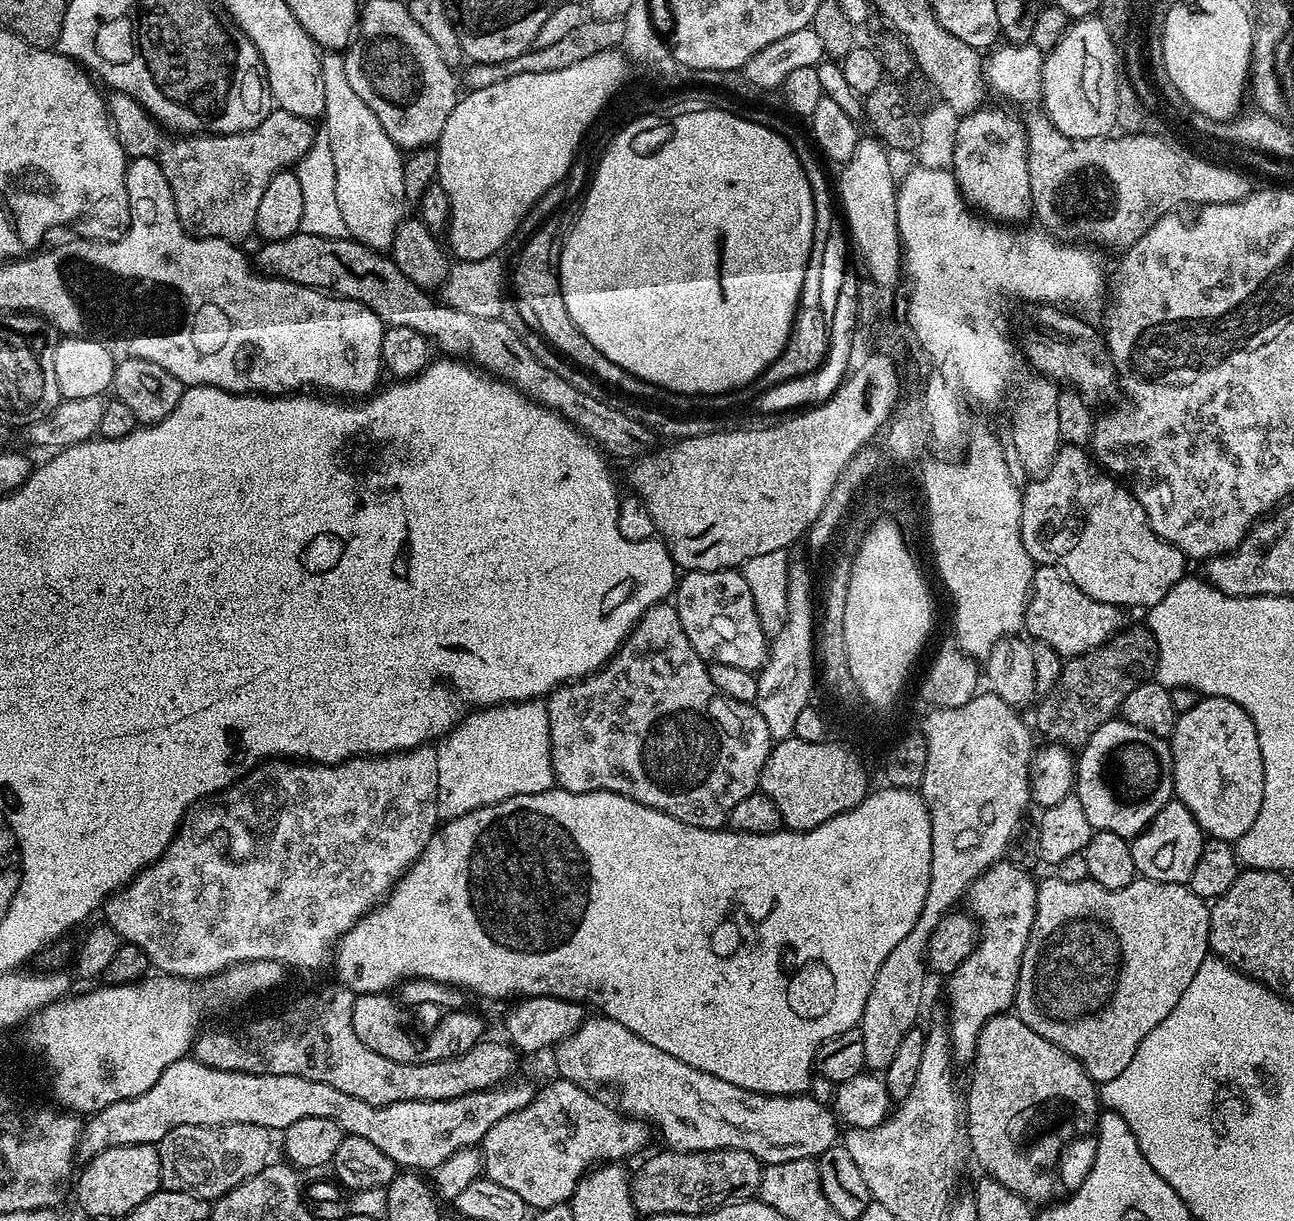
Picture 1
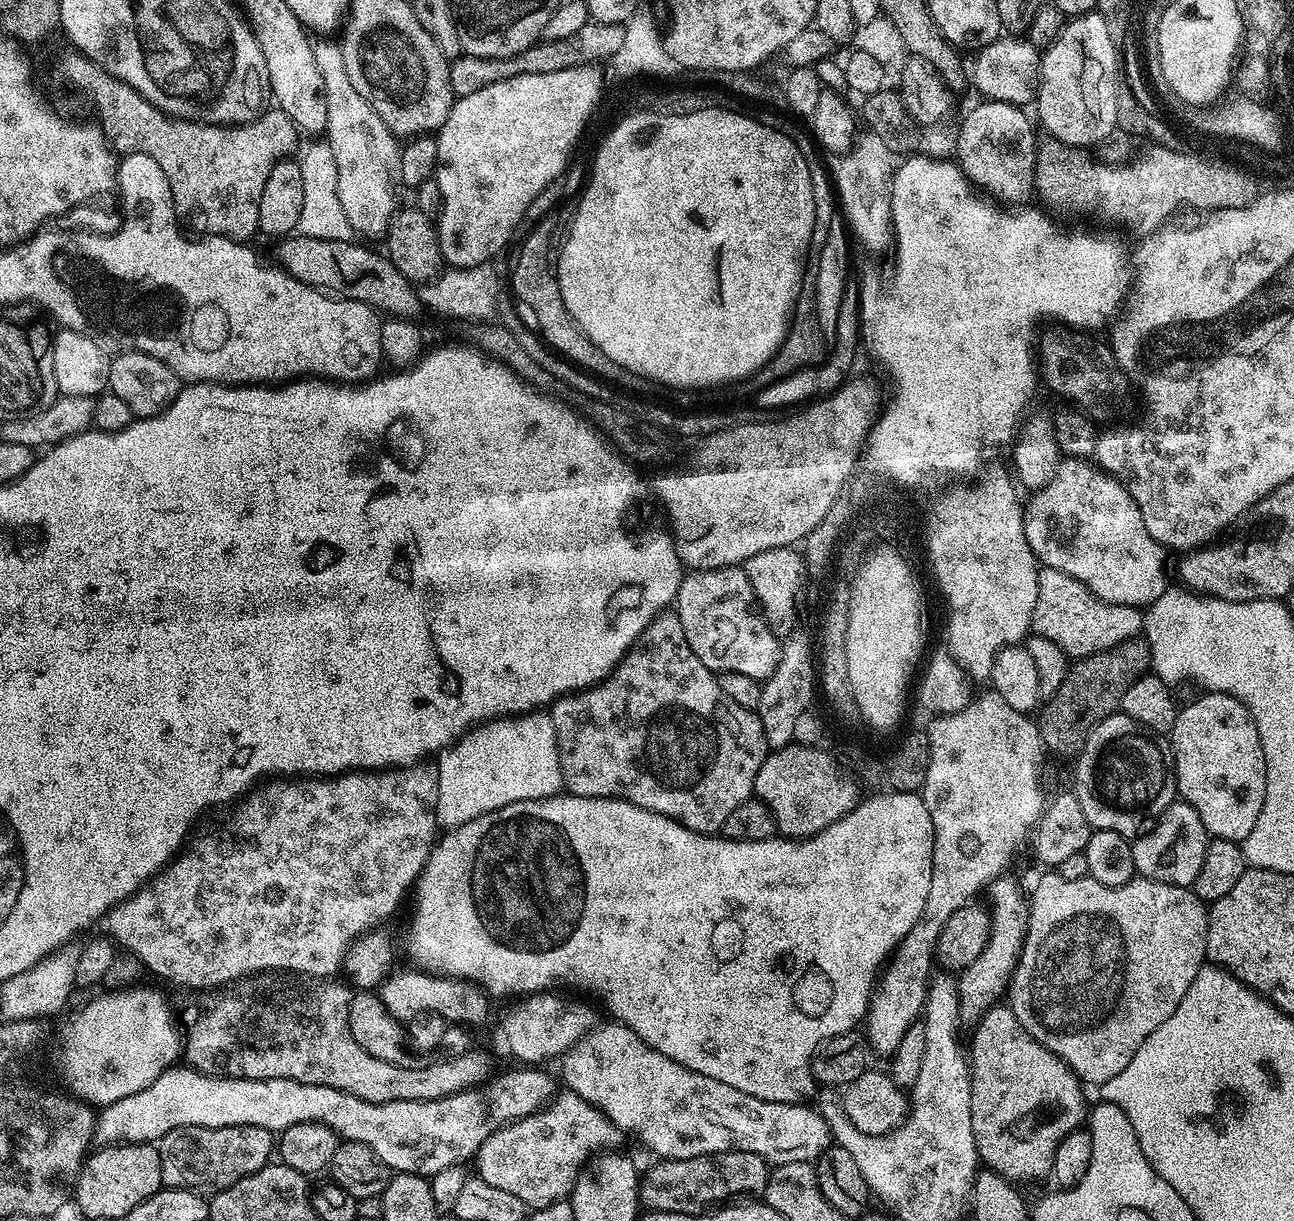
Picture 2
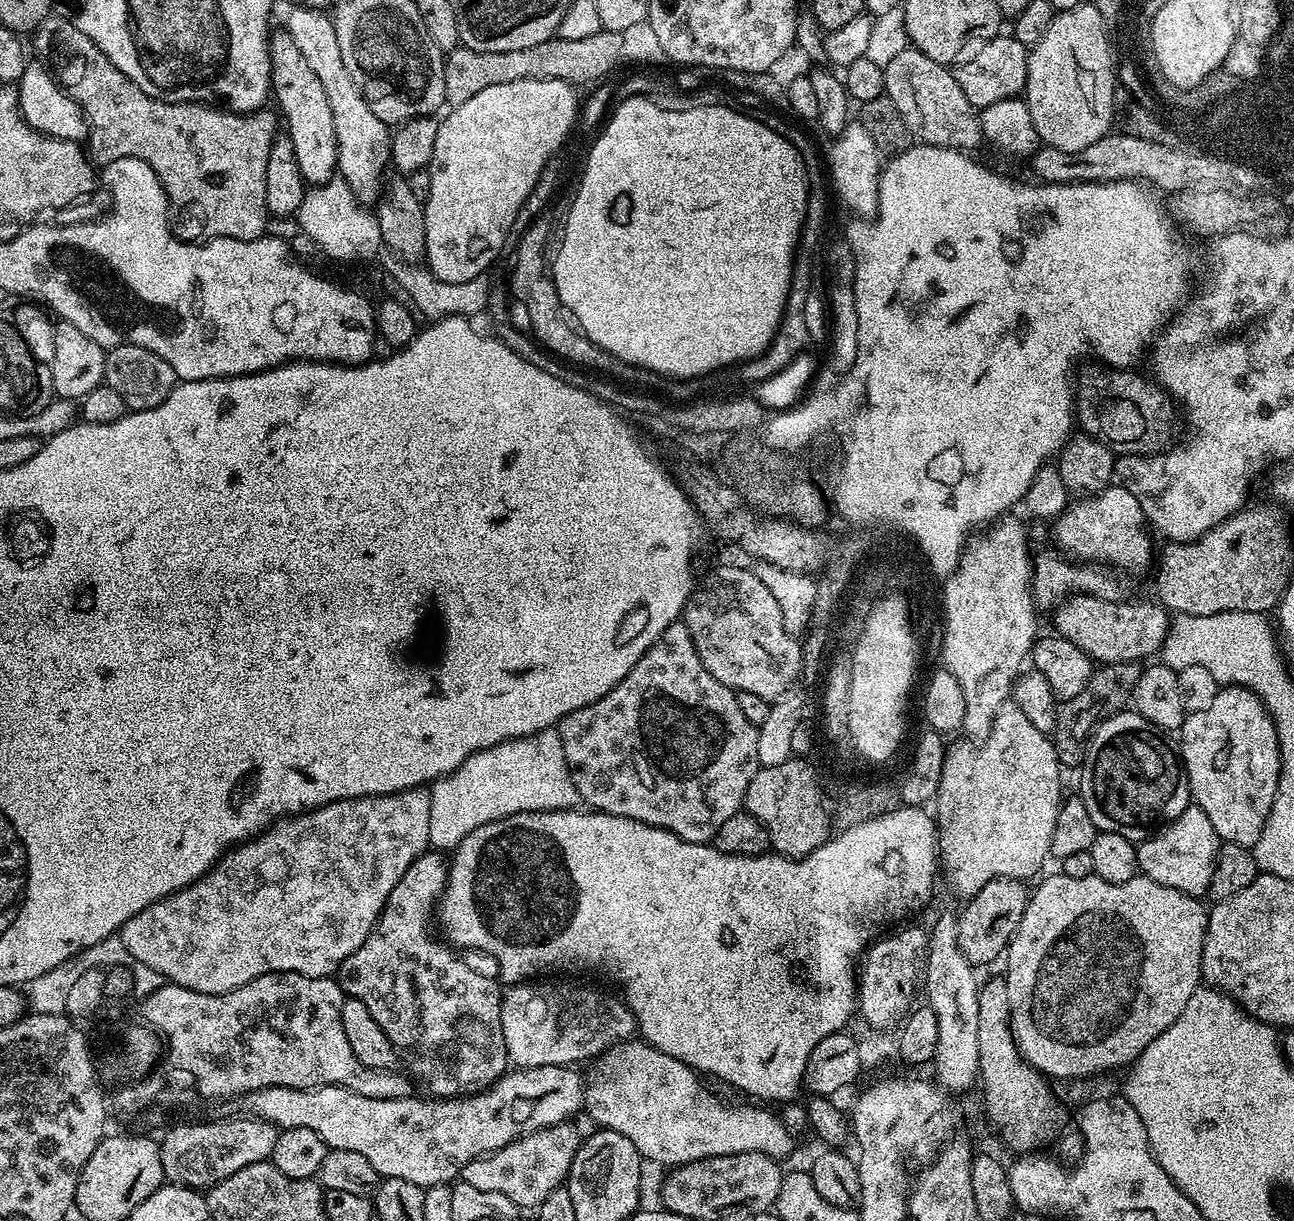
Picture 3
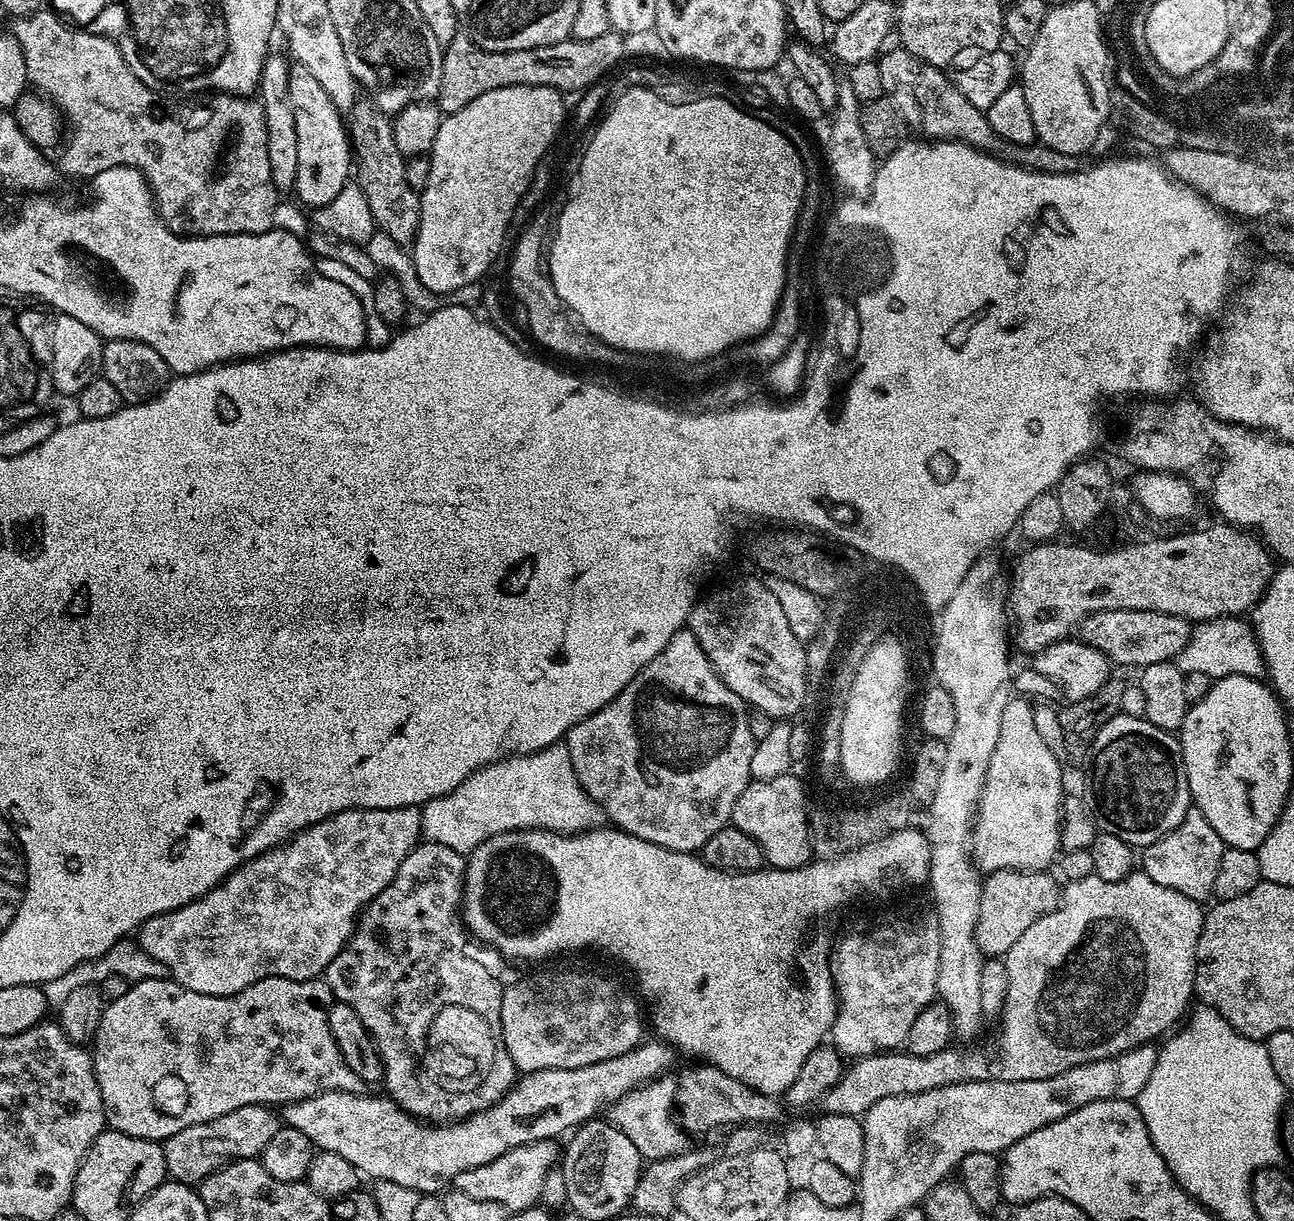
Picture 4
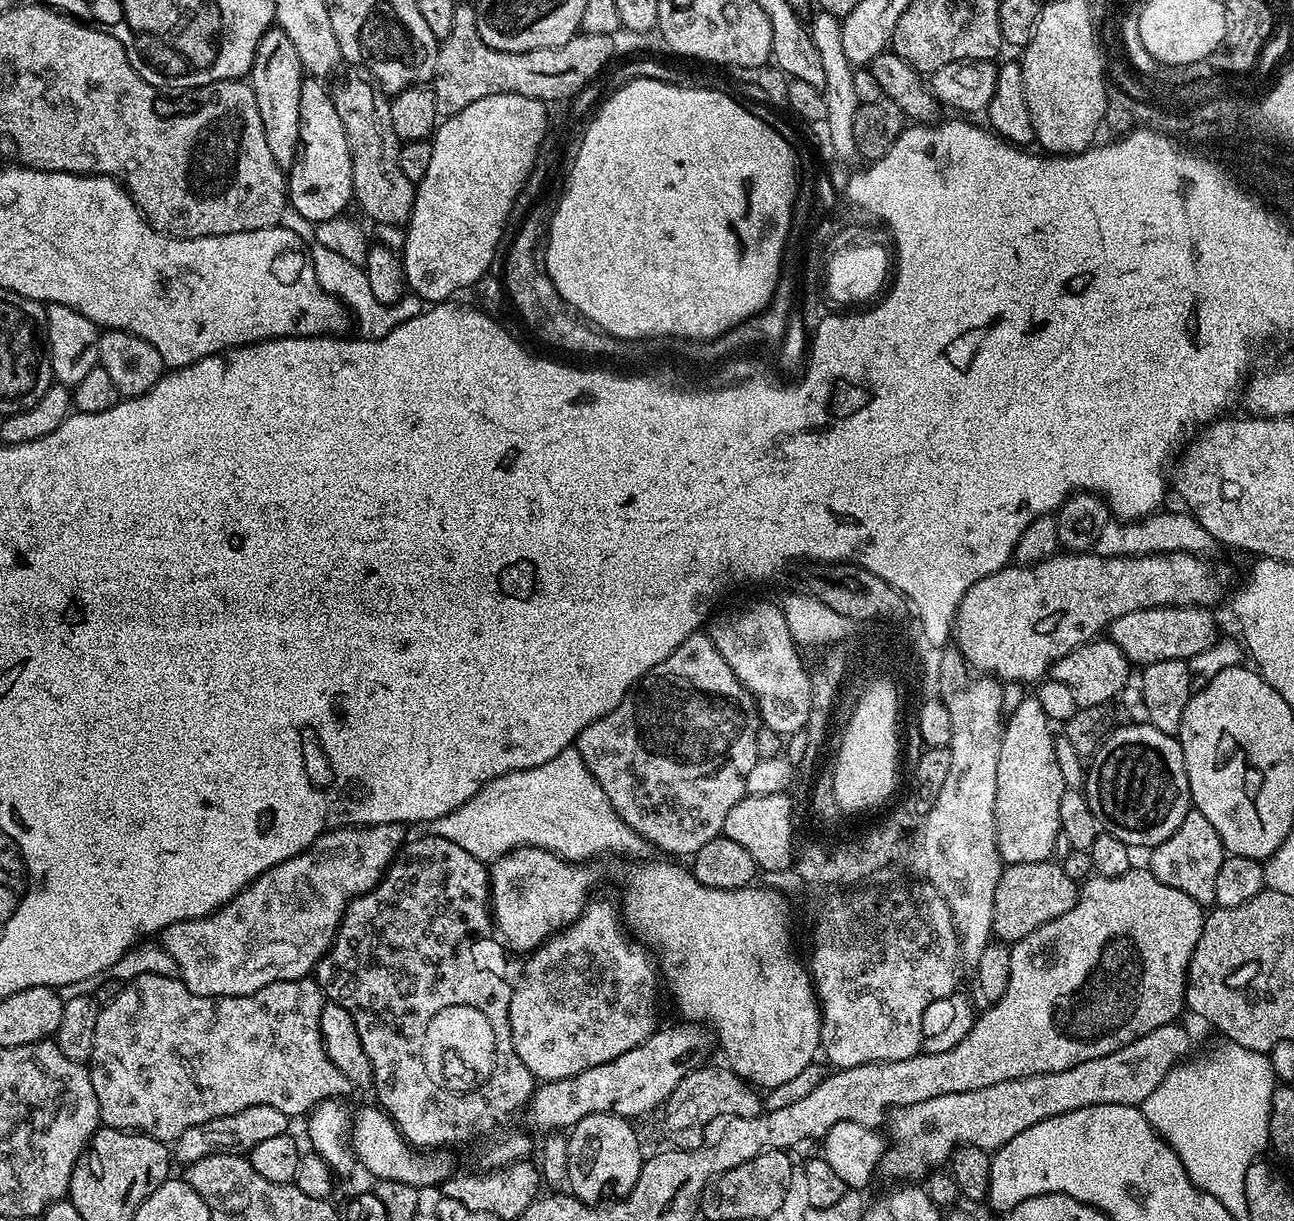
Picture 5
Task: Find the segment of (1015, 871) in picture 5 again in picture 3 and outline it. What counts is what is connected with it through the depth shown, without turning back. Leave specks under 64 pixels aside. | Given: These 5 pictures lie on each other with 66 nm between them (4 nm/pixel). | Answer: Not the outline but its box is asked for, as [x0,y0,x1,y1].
[956,878,1029,966]

